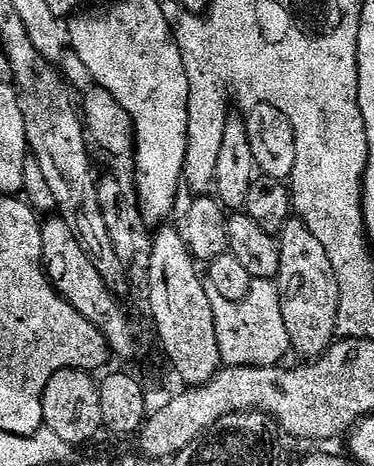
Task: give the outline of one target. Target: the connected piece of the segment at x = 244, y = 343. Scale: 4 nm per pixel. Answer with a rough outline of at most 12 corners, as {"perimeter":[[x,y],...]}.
{"perimeter":[[206,287],[216,322],[239,342],[233,368],[271,368],[290,353],[282,297],[245,314]]}

